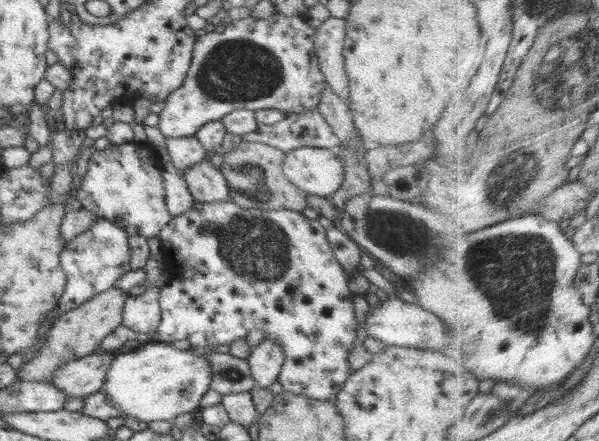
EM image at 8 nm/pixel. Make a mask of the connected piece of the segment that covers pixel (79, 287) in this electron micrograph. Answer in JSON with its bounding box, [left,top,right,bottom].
[56,218,130,313]

